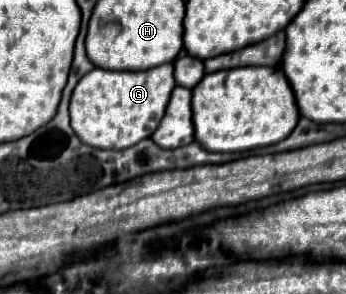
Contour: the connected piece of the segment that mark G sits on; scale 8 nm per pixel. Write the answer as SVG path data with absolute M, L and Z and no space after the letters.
M158 65L146 71L106 71L92 69L86 73L70 101L72 129L82 143L98 149L126 149L148 139L160 125L170 93L176 87L174 65Z

